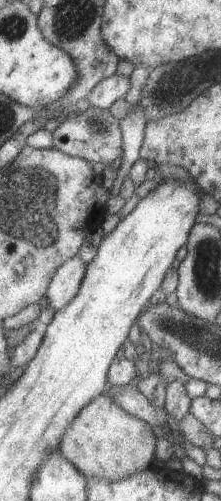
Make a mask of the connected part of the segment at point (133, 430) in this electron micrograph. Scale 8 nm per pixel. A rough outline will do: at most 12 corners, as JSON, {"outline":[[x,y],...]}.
{"outline":[[102,394],[59,450],[86,478],[150,469],[149,422]]}

